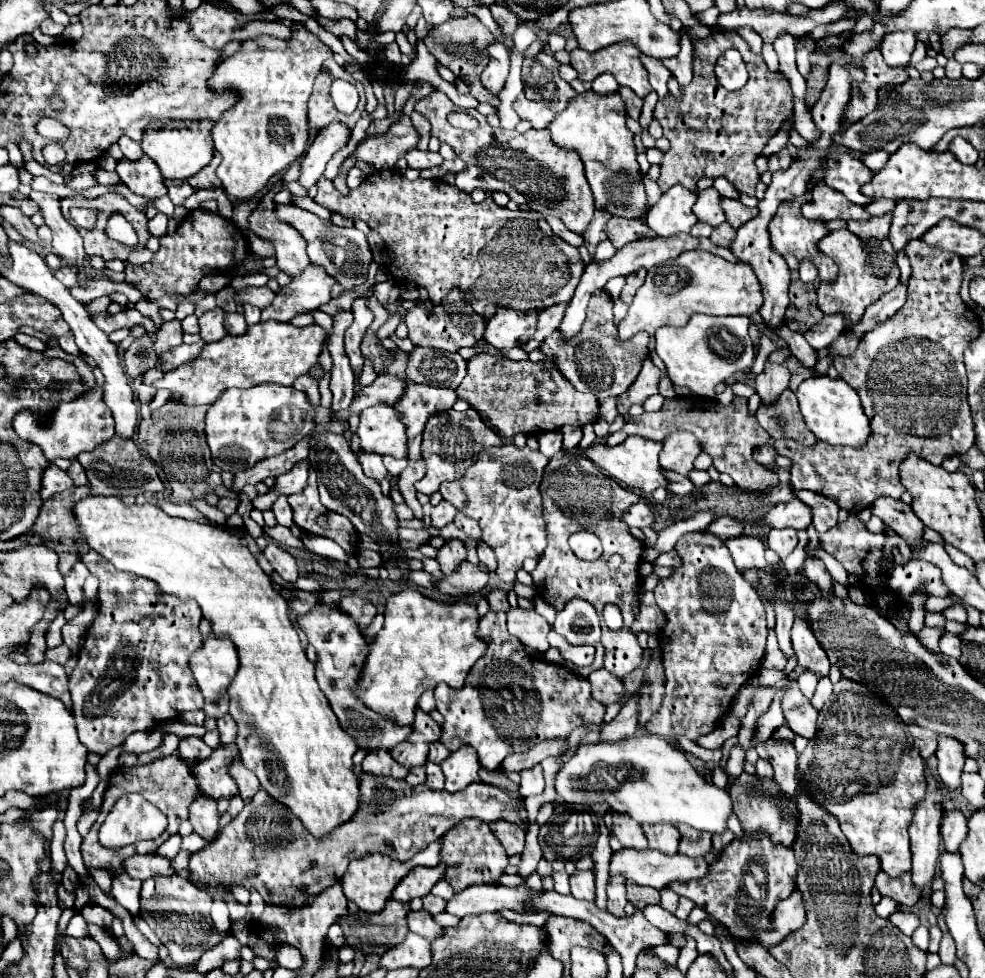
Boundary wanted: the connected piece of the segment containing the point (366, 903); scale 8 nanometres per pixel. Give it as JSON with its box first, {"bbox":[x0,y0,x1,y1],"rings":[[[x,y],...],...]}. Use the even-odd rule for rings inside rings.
{"bbox":[340,853,416,913],"rings":[[[368,853],[360,859],[354,859],[350,865],[348,865],[348,871],[344,873],[344,877],[340,879],[340,885],[344,889],[344,895],[354,901],[358,905],[358,909],[362,911],[370,911],[370,913],[376,913],[384,907],[384,903],[390,899],[390,893],[392,893],[392,887],[396,887],[396,883],[412,869],[416,867],[416,861],[414,857],[408,859],[408,861],[396,861],[396,859],[390,859],[388,855],[376,855],[376,853]]]}

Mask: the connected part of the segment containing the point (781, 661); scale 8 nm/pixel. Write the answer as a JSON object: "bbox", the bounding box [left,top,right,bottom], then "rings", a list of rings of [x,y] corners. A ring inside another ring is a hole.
{"bbox":[762,629,787,669],"rings":[[[774,629],[769,630],[767,636],[765,656],[762,661],[762,667],[784,669],[787,664],[786,658],[782,655]]]}

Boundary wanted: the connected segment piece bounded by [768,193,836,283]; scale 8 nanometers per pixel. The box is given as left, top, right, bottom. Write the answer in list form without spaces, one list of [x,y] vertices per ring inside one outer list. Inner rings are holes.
[[[808,193],[800,199],[796,199],[796,203],[782,203],[778,207],[776,217],[770,223],[770,241],[772,241],[772,249],[780,255],[794,255],[798,261],[812,261],[818,267],[818,279],[822,283],[832,283],[836,279],[836,265],[832,263],[832,259],[824,259],[824,255],[816,255],[816,243],[828,233],[828,229],[824,227],[822,221],[808,221],[800,215],[800,205],[808,201]]]

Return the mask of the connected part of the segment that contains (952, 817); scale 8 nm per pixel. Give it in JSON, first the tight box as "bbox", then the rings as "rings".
{"bbox":[940,811,968,853],"rings":[[[948,811],[946,817],[942,819],[940,833],[942,833],[942,839],[944,839],[944,847],[950,853],[958,853],[960,843],[968,835],[968,821],[966,821],[966,817],[960,811]]]}

